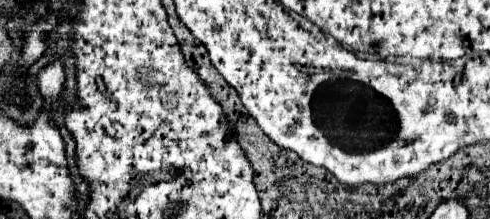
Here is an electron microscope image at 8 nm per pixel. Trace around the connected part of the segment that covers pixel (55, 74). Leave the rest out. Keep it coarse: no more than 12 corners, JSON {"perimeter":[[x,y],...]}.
{"perimeter":[[55,62],[37,76],[37,86],[47,104],[63,92],[61,62]]}

